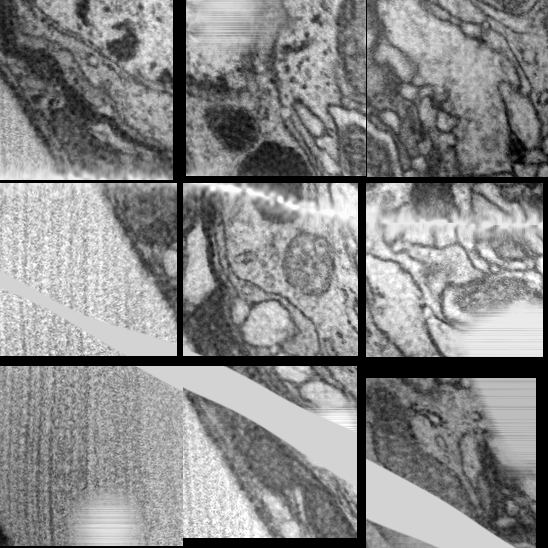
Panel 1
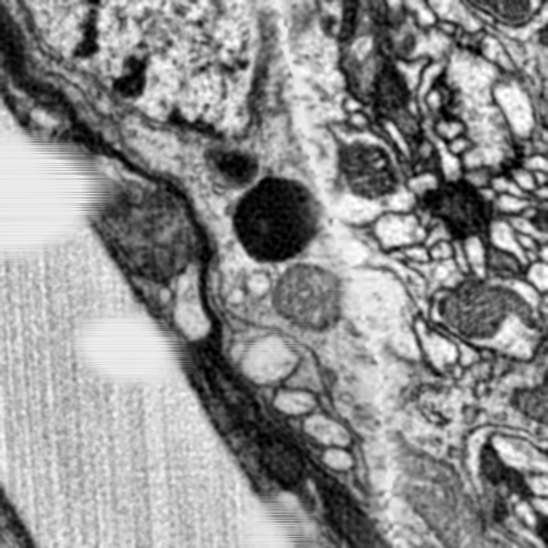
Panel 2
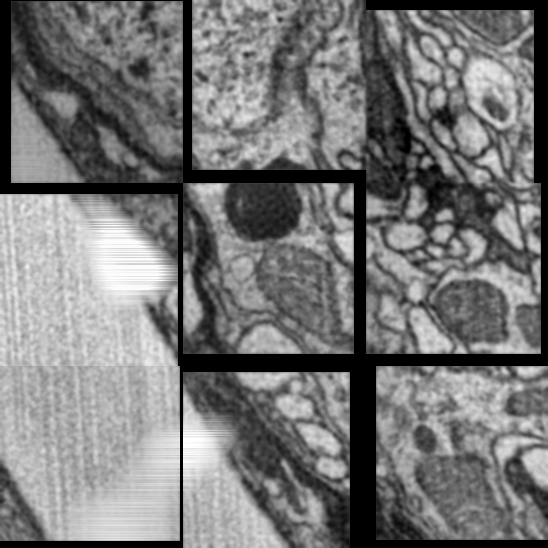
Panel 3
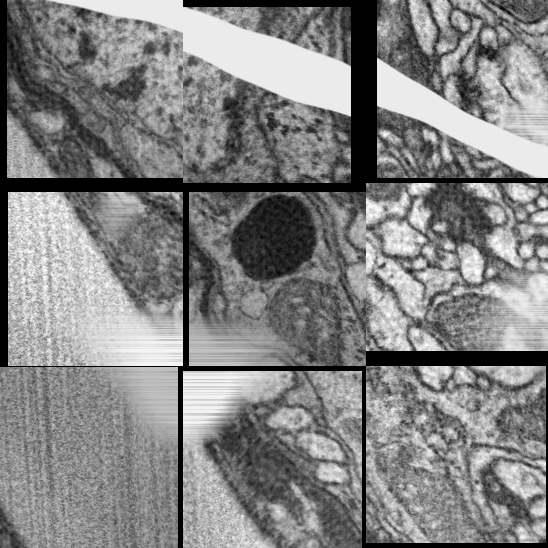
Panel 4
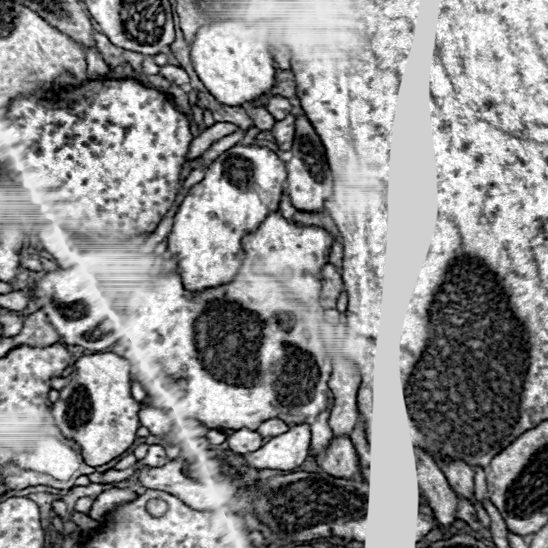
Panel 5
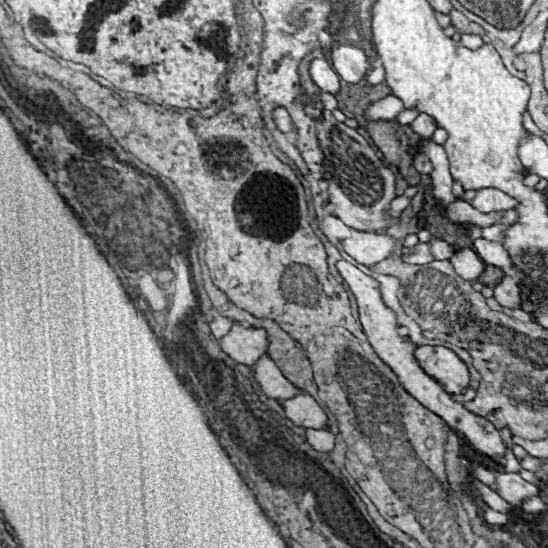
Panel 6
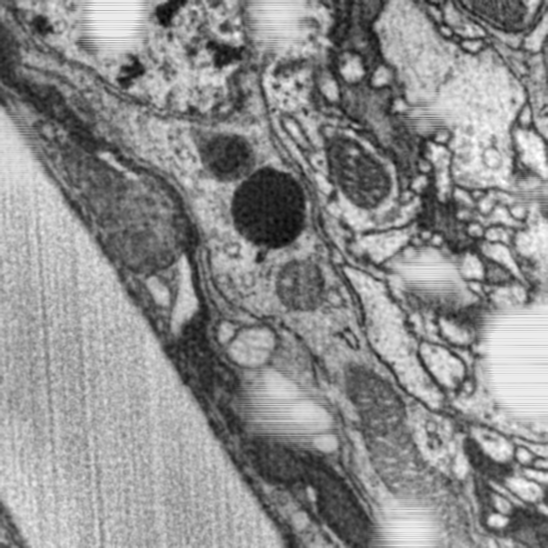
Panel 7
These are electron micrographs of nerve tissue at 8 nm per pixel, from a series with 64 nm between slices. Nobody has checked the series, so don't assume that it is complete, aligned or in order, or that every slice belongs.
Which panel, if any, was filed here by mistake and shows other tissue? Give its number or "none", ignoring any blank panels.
5

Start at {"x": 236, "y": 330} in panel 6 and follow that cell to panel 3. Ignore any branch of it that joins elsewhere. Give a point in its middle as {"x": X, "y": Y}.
{"x": 265, "y": 349}

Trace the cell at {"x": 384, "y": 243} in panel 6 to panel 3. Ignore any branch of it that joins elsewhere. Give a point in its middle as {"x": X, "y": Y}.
{"x": 399, "y": 235}

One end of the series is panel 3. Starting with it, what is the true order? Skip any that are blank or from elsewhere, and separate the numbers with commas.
3, 4, 2, 1, 7, 6

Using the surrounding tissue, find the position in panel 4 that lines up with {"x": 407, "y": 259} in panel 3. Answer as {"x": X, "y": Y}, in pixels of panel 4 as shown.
{"x": 410, "y": 270}

